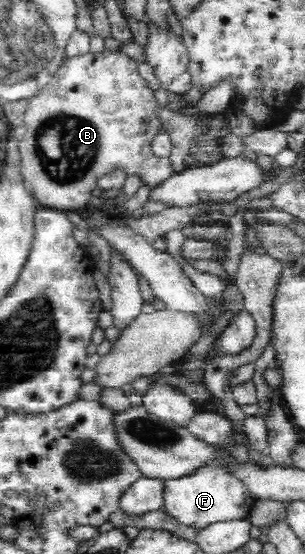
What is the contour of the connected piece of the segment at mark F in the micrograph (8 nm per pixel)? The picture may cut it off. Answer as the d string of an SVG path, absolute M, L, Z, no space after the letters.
M202 467L197 472L164 483L164 509L182 525L202 529L216 521L248 518L255 499L244 485L217 467Z

